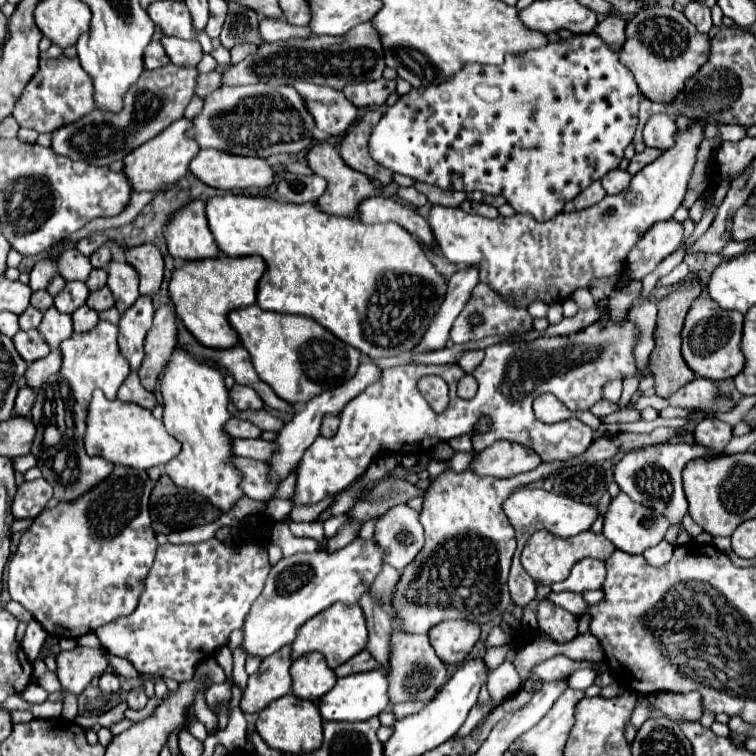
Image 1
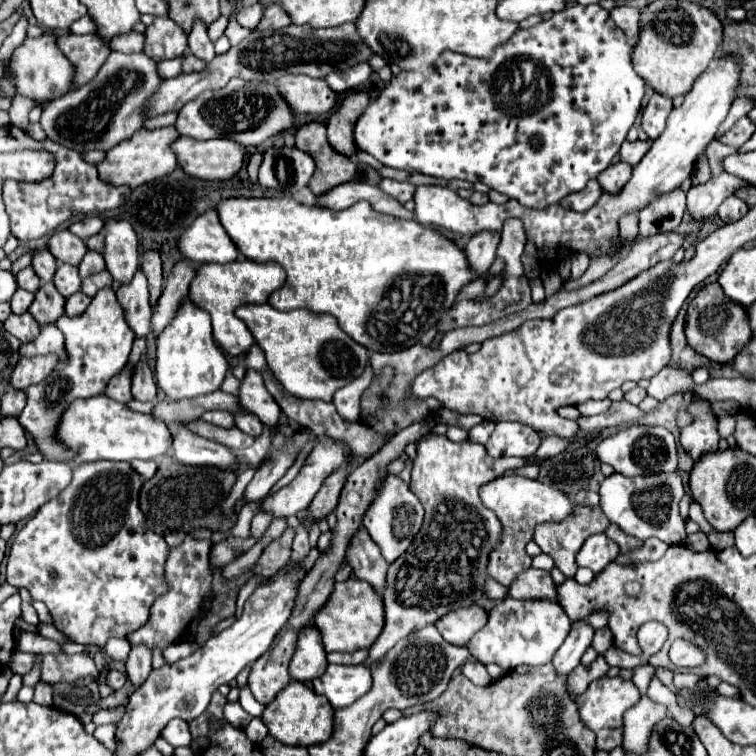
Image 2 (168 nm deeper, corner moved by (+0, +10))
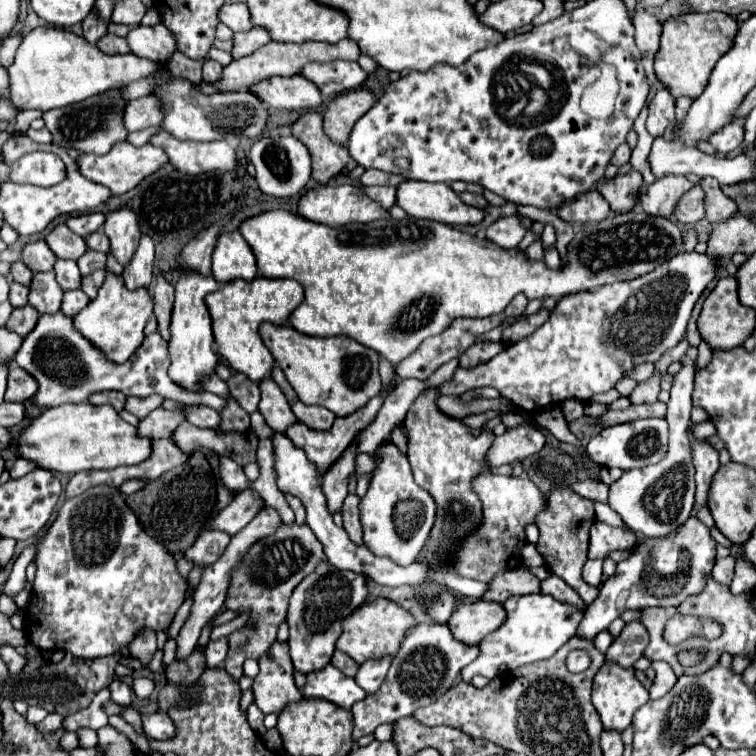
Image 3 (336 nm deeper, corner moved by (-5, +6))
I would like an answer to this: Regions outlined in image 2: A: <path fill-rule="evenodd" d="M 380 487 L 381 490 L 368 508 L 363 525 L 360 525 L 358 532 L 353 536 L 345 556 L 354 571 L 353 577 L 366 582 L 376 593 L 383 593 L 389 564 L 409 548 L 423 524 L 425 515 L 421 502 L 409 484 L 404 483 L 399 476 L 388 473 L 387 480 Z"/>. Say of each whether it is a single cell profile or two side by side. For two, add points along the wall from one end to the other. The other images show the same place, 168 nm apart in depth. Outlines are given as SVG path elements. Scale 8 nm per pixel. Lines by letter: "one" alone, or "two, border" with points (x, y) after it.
A: two, border (363, 524), (367, 534), (379, 548), (381, 556), (389, 563)

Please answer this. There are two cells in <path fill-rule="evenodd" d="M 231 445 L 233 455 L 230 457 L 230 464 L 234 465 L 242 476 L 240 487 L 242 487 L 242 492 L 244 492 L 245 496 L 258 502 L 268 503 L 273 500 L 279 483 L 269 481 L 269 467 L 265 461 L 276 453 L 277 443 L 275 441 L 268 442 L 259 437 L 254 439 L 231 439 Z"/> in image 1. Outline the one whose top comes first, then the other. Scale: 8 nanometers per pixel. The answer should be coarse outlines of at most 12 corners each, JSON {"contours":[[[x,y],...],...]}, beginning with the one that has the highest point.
{"contours":[[[260,437],[231,439],[233,455],[266,461],[277,451],[275,441]],[[232,455],[248,498],[270,502],[279,483],[271,483],[265,461]]]}

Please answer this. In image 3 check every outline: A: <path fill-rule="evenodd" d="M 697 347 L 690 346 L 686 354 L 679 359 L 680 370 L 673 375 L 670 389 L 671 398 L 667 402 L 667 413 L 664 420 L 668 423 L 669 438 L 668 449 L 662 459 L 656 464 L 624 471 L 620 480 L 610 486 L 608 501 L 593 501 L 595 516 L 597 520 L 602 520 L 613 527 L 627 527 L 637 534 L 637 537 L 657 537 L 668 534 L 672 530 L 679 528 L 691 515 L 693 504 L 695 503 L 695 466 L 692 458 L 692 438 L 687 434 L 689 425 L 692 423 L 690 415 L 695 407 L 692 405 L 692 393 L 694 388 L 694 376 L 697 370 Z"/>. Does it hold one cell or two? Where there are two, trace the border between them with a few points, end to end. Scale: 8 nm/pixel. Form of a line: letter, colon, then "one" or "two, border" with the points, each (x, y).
A: two, border (608, 501), (608, 505), (618, 515), (624, 526)

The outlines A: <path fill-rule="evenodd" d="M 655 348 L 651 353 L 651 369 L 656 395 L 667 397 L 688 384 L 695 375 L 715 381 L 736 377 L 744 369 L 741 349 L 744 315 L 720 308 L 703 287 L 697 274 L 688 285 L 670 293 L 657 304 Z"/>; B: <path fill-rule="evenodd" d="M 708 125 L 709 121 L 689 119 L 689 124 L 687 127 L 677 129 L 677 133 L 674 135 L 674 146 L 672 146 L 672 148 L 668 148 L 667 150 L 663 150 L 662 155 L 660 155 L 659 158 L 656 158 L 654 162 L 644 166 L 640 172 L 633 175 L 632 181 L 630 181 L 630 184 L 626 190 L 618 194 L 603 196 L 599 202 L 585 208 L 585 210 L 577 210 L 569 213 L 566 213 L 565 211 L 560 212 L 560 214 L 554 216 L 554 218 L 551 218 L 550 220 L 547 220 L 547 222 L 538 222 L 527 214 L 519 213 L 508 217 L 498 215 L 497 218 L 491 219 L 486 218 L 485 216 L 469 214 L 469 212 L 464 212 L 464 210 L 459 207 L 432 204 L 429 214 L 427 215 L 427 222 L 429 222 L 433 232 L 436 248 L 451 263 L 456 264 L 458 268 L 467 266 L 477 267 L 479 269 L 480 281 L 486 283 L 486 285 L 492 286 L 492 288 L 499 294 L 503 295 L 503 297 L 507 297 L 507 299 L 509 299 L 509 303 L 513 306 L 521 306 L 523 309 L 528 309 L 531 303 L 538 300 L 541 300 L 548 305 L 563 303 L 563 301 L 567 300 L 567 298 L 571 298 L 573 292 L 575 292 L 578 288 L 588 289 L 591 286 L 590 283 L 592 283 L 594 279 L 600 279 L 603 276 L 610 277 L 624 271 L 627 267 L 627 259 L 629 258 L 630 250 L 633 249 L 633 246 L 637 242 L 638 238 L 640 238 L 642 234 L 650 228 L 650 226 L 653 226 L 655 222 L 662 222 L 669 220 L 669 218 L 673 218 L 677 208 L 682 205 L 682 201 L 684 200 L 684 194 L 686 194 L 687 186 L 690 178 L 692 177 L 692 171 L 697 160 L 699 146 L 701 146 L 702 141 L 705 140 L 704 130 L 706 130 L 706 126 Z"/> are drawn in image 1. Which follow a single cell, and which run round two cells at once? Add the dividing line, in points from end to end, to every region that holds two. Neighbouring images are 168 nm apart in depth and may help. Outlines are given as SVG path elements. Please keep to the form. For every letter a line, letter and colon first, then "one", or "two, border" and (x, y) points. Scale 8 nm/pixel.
A: two, border (703, 287), (687, 311), (680, 335), (681, 355), (685, 363), (695, 374)
B: one

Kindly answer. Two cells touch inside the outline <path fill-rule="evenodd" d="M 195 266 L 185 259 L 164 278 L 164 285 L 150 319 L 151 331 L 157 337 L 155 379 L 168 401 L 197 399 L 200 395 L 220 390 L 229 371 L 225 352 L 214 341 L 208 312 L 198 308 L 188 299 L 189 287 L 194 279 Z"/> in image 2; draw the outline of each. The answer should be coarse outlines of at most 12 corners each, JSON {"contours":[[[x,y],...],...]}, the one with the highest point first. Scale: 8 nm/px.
{"contours":[[[182,259],[164,278],[153,307],[159,336],[188,299],[195,266]],[[186,299],[157,336],[168,401],[220,390],[229,371],[208,312]]]}

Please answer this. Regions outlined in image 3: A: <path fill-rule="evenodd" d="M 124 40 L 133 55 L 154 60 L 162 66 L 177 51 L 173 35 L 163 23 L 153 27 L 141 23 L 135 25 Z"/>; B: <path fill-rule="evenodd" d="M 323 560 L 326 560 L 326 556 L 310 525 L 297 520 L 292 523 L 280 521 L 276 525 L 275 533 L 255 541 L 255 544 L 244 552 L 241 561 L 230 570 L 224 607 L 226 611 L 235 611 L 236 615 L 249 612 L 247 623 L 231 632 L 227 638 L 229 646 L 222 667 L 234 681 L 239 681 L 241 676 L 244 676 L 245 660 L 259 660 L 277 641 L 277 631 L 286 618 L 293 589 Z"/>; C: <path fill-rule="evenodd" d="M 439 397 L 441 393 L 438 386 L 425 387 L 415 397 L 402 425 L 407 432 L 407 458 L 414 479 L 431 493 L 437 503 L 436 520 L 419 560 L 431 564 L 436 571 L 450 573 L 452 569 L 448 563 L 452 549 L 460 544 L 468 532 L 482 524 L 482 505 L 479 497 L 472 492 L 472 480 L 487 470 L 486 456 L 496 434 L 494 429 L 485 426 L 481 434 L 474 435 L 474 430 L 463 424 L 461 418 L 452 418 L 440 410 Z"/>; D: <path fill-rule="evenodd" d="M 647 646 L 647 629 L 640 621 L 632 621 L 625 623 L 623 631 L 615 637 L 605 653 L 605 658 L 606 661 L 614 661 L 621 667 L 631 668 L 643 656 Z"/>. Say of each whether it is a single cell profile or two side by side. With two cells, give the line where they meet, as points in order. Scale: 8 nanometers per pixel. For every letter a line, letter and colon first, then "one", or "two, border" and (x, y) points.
A: one
B: one
C: one
D: one

